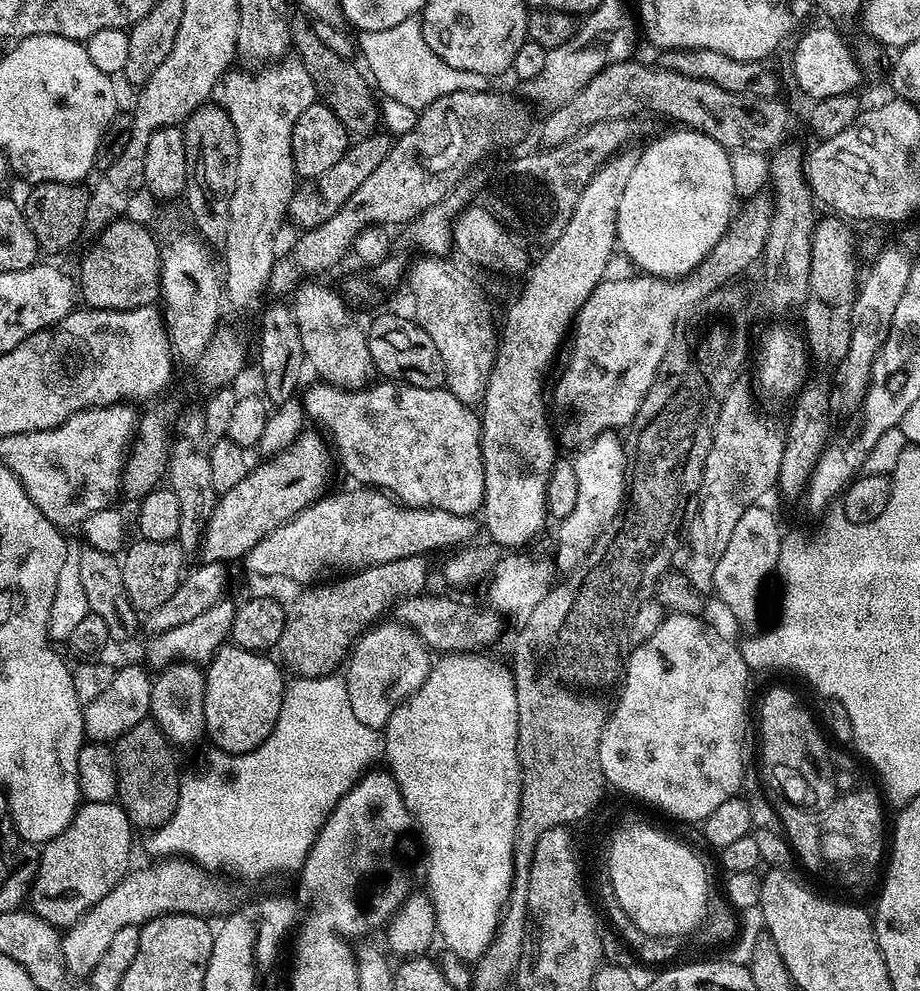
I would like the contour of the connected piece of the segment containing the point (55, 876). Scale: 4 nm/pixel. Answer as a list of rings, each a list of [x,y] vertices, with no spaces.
[[[81,803],[70,826],[40,848],[40,865],[32,883],[30,911],[39,920],[53,924],[58,930],[67,930],[110,890],[128,875],[132,860],[132,835],[130,818],[119,803]]]

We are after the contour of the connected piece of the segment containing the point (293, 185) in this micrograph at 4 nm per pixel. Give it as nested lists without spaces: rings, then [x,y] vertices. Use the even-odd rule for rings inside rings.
[[[281,58],[271,66],[265,67],[264,72],[259,76],[259,71],[256,70],[244,70],[248,72],[236,72],[232,70],[225,75],[222,81],[222,92],[224,88],[224,100],[222,100],[222,107],[228,112],[230,122],[236,127],[237,140],[238,140],[238,176],[237,176],[237,188],[234,190],[234,196],[230,201],[230,227],[227,228],[226,240],[222,247],[222,253],[224,253],[224,264],[228,267],[228,276],[226,272],[226,296],[232,299],[232,308],[236,312],[244,312],[247,308],[256,308],[260,304],[260,299],[266,295],[266,287],[268,285],[268,279],[270,278],[271,268],[274,266],[278,259],[278,252],[276,252],[276,231],[280,228],[280,223],[285,222],[286,213],[288,210],[288,203],[291,202],[292,196],[295,194],[298,187],[298,177],[296,174],[296,167],[294,166],[294,158],[292,157],[292,127],[294,122],[298,122],[298,118],[302,115],[302,110],[306,110],[306,106],[317,103],[318,97],[314,82],[311,81],[310,74],[300,59],[297,58]]]

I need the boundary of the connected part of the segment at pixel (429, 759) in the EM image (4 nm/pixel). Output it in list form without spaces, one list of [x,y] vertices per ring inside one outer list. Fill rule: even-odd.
[[[449,652],[441,655],[440,660],[428,669],[426,682],[406,703],[394,710],[388,719],[388,724],[383,728],[384,755],[388,760],[387,771],[398,782],[400,797],[412,819],[419,835],[422,837],[422,848],[426,853],[426,872],[428,868],[427,895],[436,910],[436,931],[439,939],[444,939],[444,944],[460,960],[475,962],[490,946],[504,909],[506,898],[510,894],[512,880],[516,876],[514,870],[514,838],[518,826],[518,810],[520,809],[520,751],[518,750],[518,698],[516,697],[516,684],[512,680],[512,673],[507,667],[495,668],[484,654],[476,652]]]

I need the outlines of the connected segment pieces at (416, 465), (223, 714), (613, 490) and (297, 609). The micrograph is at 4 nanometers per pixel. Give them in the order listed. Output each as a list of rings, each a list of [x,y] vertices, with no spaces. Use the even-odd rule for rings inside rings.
[[[315,382],[302,392],[304,402],[304,414],[309,421],[312,420],[326,433],[331,447],[334,449],[335,459],[356,479],[355,483],[367,486],[395,498],[399,503],[406,504],[410,508],[437,508],[438,510],[450,510],[450,514],[462,514],[475,517],[484,507],[484,463],[482,462],[482,450],[480,449],[480,417],[469,405],[464,404],[446,387],[419,388],[403,382],[373,382],[367,388],[335,388],[333,384]]]
[[[228,642],[207,661],[204,673],[204,731],[219,751],[229,754],[249,752],[262,746],[270,730],[274,730],[278,710],[282,710],[286,679],[281,665],[268,658]]]
[[[615,431],[604,432],[598,438],[594,438],[591,444],[584,445],[575,453],[572,465],[574,474],[578,477],[578,506],[574,506],[573,512],[564,520],[559,521],[556,536],[560,541],[556,544],[556,564],[564,572],[572,572],[588,556],[588,551],[596,544],[596,539],[607,530],[608,527],[617,523],[622,509],[626,503],[626,489],[630,484],[629,468],[630,456],[624,453],[620,440]]]
[[[411,556],[405,560],[376,564],[347,575],[350,577],[325,592],[317,586],[301,591],[304,593],[293,602],[292,608],[290,604],[284,617],[284,629],[278,645],[283,667],[289,673],[296,672],[292,674],[297,677],[333,675],[339,669],[336,667],[347,661],[356,641],[381,619],[379,616],[388,607],[389,611],[411,592],[420,594],[425,591],[424,583],[428,580],[426,561],[424,556]]]

